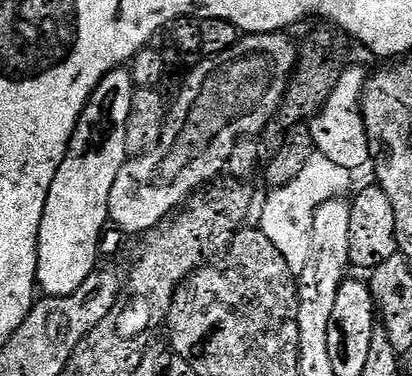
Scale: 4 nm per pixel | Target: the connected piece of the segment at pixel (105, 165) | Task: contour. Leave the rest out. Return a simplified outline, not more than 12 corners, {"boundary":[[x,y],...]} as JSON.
{"boundary":[[131,72],[90,95],[50,183],[36,283],[70,295],[98,268],[130,160]]}

